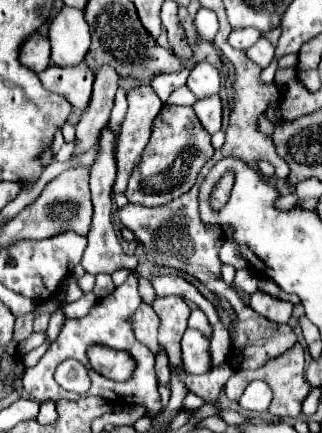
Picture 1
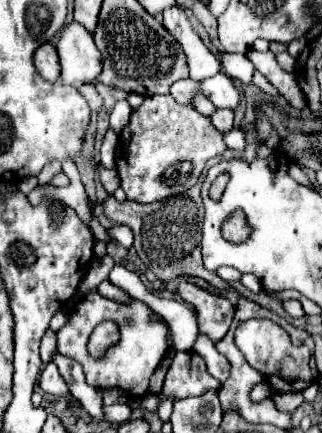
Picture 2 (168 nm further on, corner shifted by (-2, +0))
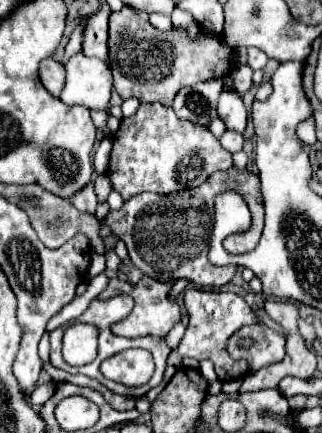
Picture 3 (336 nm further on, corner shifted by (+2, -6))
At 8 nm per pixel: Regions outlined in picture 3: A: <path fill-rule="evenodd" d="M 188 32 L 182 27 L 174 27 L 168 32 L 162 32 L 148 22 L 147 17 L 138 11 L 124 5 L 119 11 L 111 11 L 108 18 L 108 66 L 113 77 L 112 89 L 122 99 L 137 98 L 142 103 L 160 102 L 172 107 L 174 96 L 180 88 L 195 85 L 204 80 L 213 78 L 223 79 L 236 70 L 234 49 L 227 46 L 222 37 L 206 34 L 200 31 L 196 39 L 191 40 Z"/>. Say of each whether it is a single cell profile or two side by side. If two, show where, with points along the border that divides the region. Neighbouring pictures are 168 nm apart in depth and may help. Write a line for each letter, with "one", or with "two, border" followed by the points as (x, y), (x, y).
A: one

